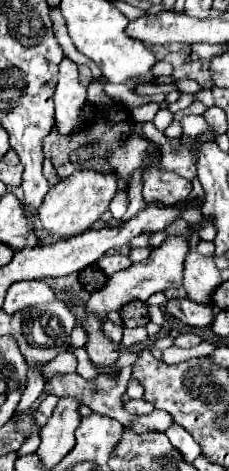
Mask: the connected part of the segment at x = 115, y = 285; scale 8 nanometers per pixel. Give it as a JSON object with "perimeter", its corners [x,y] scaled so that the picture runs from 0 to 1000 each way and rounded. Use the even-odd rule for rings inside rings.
{"perimeter":[[[734,501],[690,527],[655,535],[655,544],[629,556],[576,561],[559,573],[480,586],[463,607],[393,628],[393,637],[376,641],[376,658],[463,675],[480,658],[524,658],[568,637],[646,637],[646,628],[664,628],[672,620],[716,620],[734,611],[786,611],[821,522],[830,518],[812,501]]]}

